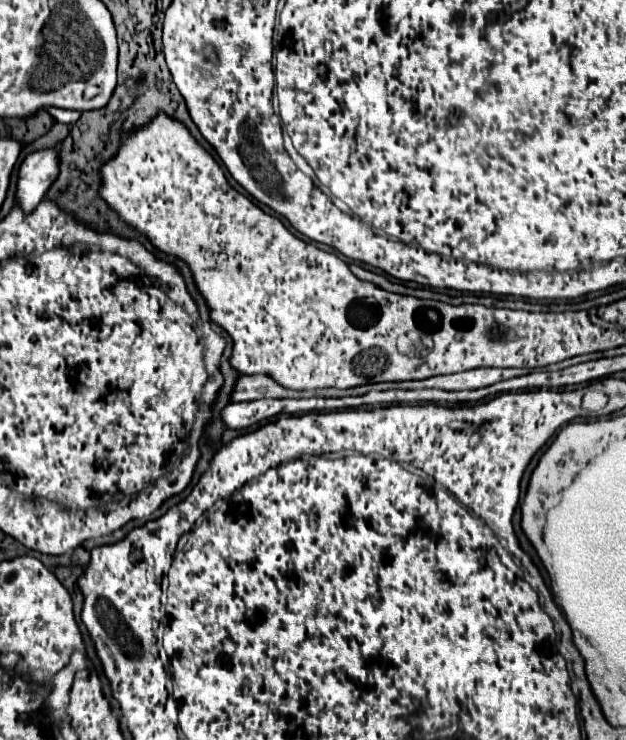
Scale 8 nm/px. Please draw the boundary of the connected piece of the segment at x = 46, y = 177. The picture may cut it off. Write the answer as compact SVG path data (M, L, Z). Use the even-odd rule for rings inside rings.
M59 145L37 149L25 157L19 167L17 203L25 213L31 213L45 197L49 185L59 173Z

